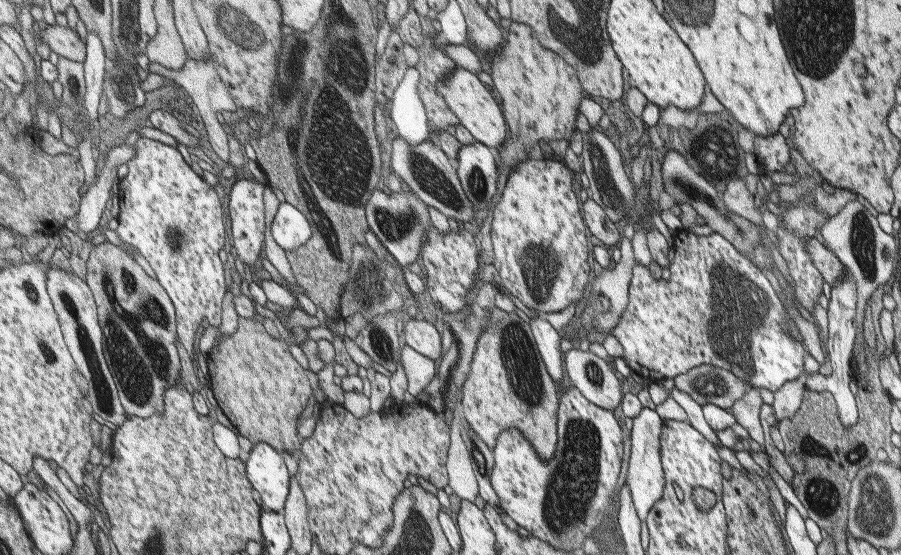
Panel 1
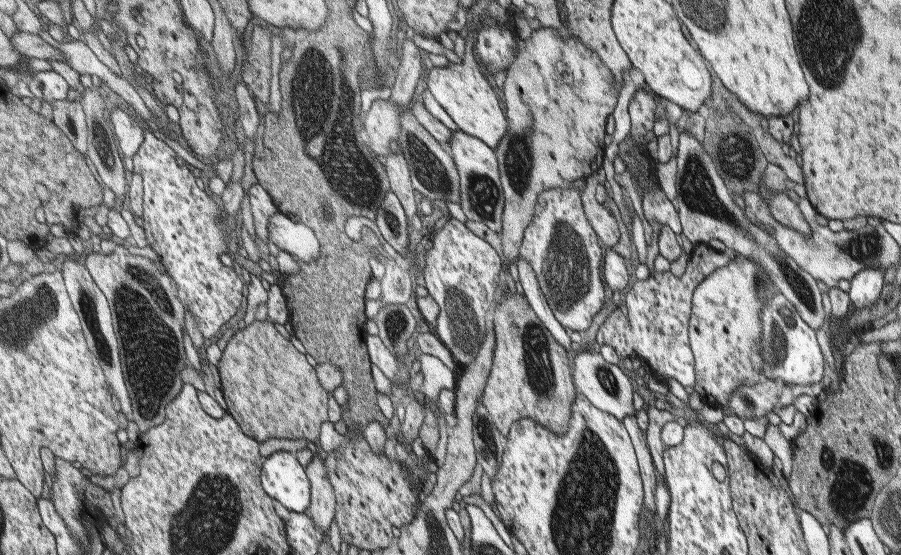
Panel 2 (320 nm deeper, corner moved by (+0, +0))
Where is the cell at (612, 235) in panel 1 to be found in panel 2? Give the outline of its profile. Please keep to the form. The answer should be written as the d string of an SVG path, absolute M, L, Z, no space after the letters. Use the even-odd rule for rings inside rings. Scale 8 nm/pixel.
M593 174L593 178L587 178L585 190L581 191L581 198L585 198L584 209L588 215L589 222L593 230L596 231L597 238L603 242L607 248L612 248L619 240L619 230L615 219L611 216L605 204L599 204L595 200L595 186L605 180L603 174Z

